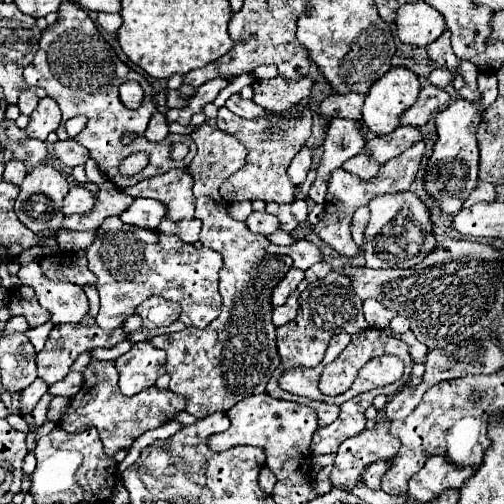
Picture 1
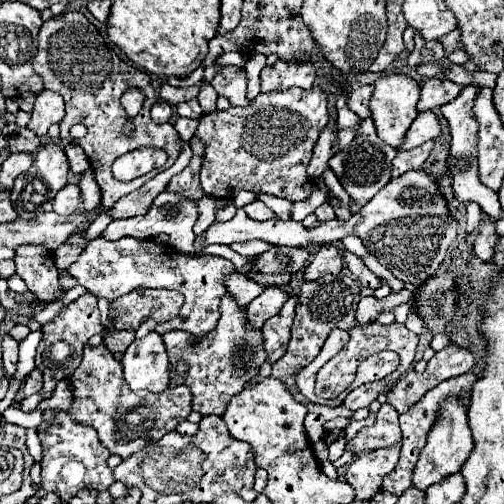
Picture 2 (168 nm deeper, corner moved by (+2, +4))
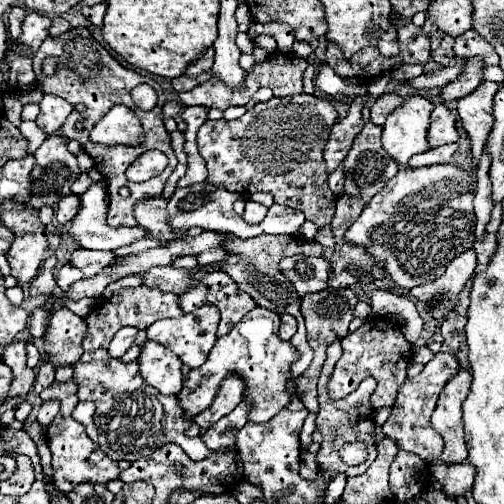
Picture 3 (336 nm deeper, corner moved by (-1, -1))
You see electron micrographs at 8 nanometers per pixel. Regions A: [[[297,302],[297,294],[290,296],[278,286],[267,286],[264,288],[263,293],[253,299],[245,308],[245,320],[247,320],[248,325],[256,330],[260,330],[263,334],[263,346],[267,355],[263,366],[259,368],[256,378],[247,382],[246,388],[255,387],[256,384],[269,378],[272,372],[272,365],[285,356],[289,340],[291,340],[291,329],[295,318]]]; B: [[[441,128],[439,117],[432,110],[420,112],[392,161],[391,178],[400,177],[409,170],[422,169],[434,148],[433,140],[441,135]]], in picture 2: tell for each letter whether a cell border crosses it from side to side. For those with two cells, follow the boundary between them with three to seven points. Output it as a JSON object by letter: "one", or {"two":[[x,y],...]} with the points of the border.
{"A":{"two":[[290,296],[284,301],[280,309],[263,324],[261,331]]},"B":{"two":[[432,140],[415,146],[398,151]]}}

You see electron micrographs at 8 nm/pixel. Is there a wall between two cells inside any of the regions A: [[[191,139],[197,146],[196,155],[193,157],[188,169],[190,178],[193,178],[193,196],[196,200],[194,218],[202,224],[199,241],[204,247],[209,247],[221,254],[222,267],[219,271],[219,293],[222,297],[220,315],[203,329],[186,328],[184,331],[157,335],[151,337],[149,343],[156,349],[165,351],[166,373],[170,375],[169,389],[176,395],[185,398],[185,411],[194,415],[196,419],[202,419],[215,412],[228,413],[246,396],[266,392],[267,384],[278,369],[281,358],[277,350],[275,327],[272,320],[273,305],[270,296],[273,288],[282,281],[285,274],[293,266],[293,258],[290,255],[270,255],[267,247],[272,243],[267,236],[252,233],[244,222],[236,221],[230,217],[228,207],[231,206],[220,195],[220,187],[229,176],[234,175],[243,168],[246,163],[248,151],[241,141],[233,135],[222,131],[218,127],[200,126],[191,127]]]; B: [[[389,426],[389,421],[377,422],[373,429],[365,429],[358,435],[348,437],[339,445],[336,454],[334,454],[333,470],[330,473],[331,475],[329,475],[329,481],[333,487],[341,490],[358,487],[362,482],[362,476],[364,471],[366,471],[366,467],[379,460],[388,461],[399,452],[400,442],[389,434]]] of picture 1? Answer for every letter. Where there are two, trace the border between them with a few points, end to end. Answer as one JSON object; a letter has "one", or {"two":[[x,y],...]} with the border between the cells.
{"A":"one","B":"one"}

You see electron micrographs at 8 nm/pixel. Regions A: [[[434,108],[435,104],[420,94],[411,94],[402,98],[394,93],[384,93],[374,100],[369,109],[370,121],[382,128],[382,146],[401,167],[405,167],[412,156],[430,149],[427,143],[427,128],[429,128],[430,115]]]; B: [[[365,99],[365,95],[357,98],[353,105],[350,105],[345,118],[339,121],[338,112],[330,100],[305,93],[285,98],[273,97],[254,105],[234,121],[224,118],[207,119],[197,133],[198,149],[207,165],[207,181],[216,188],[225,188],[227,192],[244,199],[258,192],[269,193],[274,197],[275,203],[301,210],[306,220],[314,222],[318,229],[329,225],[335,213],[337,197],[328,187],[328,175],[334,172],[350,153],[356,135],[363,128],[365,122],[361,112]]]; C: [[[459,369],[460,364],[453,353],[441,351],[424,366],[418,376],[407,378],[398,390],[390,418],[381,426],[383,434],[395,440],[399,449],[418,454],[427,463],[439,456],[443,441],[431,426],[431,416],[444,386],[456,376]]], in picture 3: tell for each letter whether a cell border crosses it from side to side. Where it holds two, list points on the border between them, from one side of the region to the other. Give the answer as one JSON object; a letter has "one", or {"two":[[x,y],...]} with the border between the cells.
{"A":{"two":[[403,98],[385,117],[381,126]]},"B":{"two":[[337,121],[331,126],[327,141],[322,150],[325,171],[328,174]]},"C":"one"}

